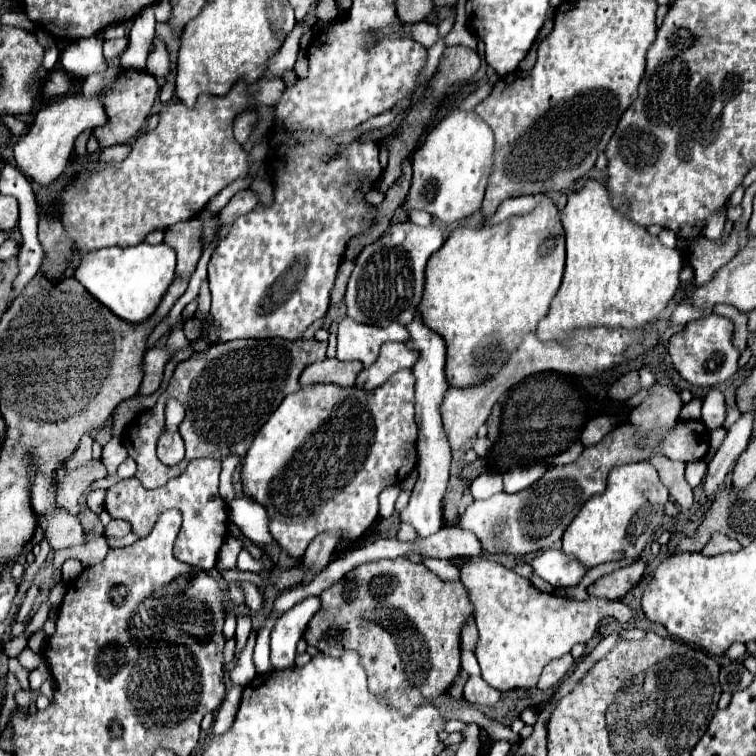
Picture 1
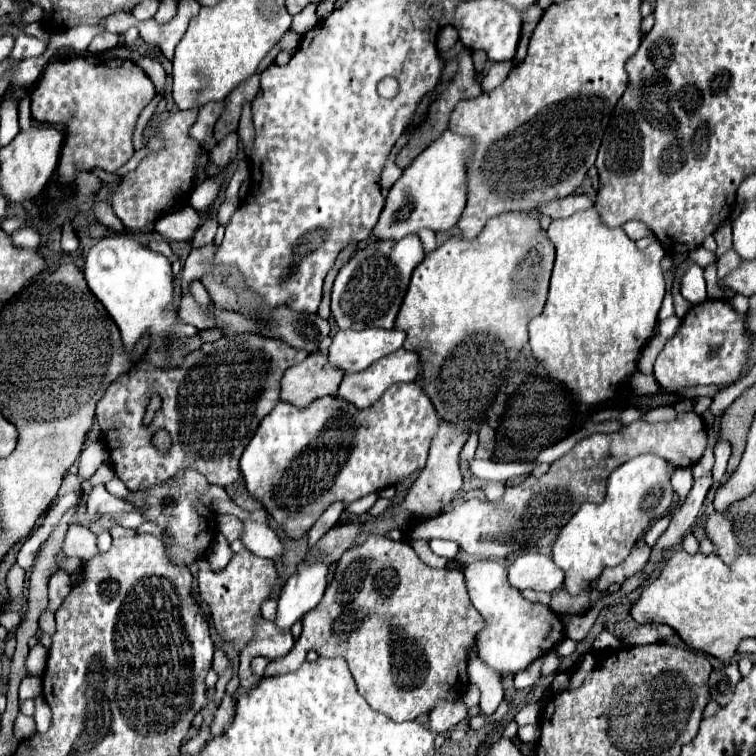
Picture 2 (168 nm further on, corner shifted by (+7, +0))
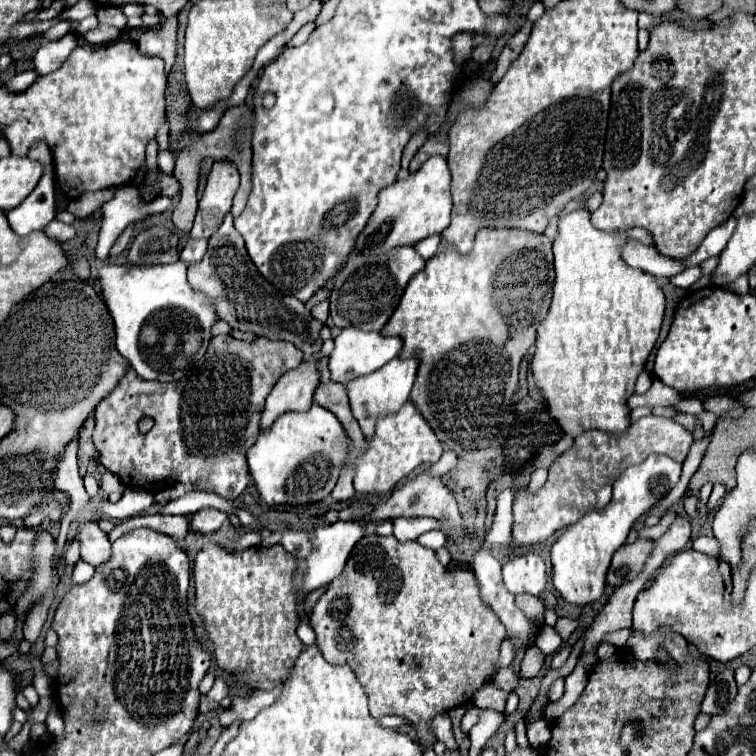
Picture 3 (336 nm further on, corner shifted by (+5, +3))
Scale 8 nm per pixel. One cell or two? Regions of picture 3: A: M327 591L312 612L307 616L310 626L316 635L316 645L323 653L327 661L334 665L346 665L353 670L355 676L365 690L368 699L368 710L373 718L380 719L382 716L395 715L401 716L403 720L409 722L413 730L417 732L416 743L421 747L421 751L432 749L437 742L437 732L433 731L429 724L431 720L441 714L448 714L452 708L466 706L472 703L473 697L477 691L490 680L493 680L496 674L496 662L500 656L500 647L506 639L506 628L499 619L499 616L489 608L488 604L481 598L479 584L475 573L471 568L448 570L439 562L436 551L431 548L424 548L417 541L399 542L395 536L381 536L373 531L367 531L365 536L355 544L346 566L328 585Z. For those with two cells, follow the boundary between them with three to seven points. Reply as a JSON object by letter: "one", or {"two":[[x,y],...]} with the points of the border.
{"A":"one"}

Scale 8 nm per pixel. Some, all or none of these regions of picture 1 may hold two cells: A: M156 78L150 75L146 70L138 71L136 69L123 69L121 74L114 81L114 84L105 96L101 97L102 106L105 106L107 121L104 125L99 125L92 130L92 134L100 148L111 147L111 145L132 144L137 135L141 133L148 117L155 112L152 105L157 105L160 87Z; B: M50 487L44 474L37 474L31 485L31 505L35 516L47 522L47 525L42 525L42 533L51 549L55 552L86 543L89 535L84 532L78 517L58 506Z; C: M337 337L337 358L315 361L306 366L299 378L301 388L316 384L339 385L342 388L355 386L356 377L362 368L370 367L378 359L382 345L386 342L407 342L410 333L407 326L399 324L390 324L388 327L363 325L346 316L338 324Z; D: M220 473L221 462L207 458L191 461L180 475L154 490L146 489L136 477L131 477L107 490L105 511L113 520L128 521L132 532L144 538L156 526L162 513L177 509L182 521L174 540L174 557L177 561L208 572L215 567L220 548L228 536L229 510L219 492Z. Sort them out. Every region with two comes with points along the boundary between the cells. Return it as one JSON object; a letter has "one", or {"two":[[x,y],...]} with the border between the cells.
{"A":"one","B":"one","C":{"two":[[336,358],[342,361],[357,360],[363,367]]},"D":"one"}

